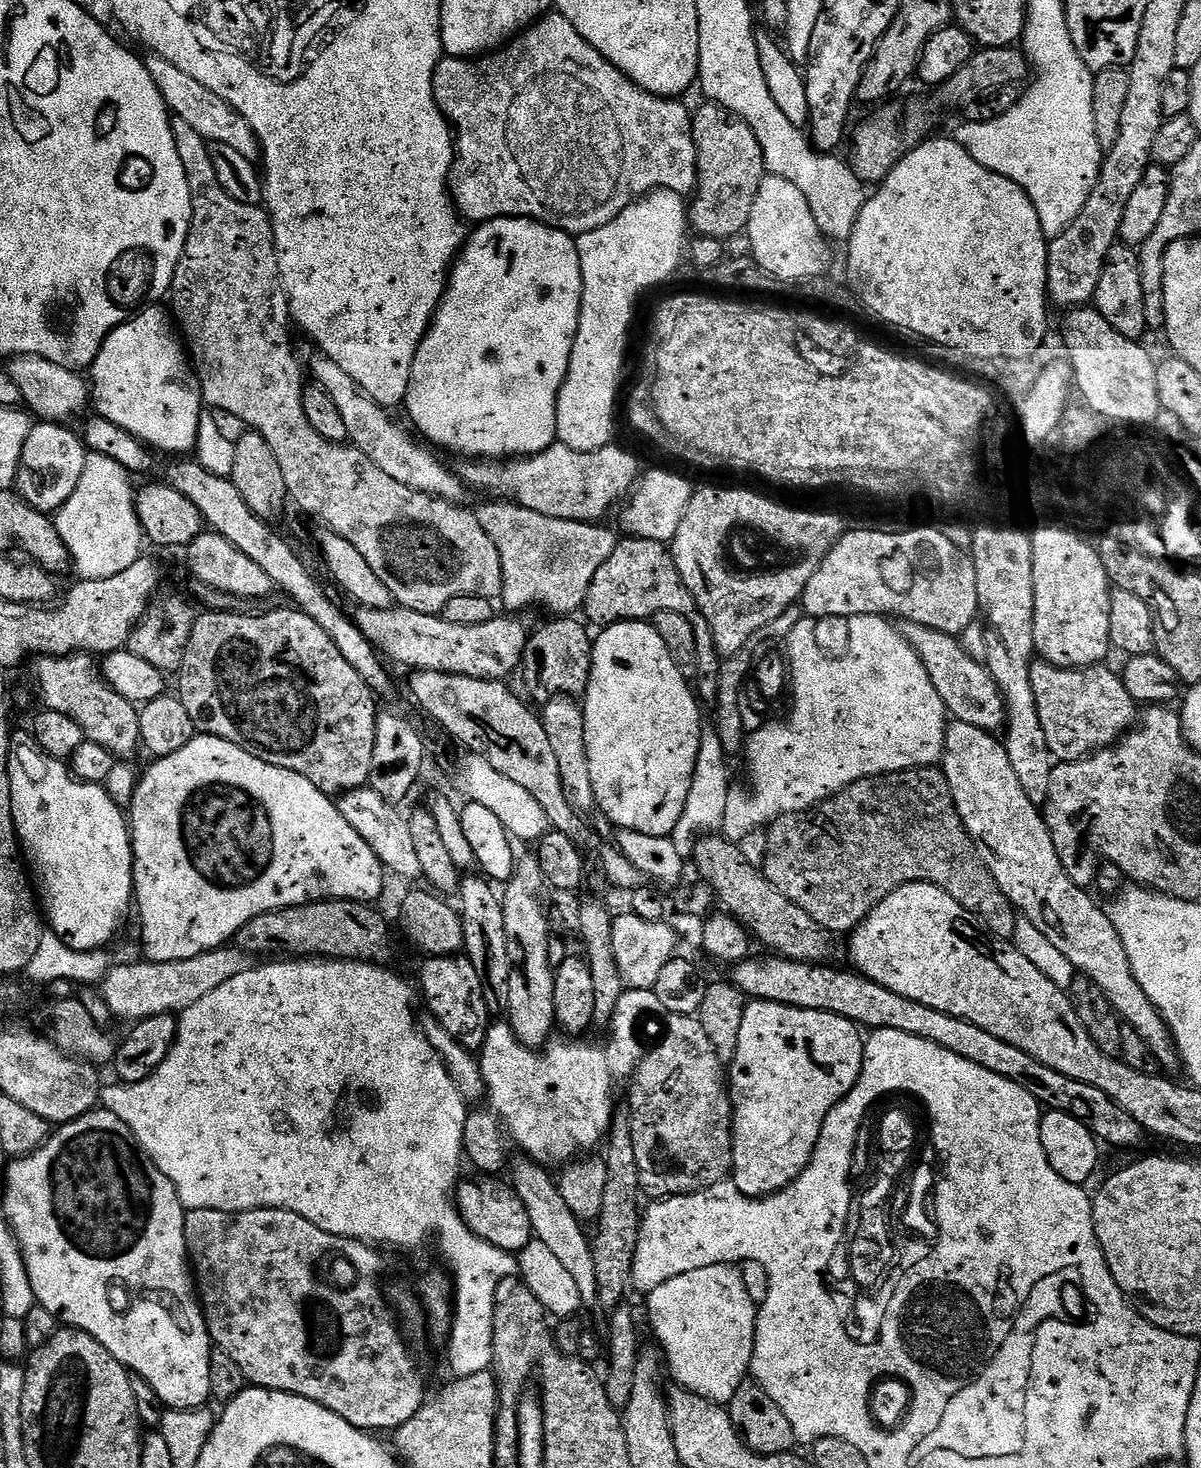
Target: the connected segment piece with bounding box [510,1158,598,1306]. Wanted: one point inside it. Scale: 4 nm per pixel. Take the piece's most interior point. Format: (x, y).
(550, 1218)

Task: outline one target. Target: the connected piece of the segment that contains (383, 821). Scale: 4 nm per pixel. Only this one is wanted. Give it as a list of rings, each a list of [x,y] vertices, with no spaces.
[[[367,786],[345,792],[339,797],[338,807],[342,818],[366,838],[370,850],[378,854],[380,863],[384,865],[389,873],[401,876],[404,880],[421,879],[420,867],[418,866],[418,853],[414,851],[414,842],[410,838],[410,826],[407,819],[402,815],[399,816],[397,805],[387,804],[385,800],[375,790]]]

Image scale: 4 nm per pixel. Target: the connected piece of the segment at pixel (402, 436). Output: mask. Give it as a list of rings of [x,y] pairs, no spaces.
[[[316,354],[312,360],[310,376],[315,383],[320,385],[328,397],[338,406],[342,414],[342,422],[346,422],[346,434],[351,447],[362,450],[378,470],[390,474],[394,482],[402,482],[402,486],[410,486],[410,490],[418,490],[422,494],[436,496],[439,500],[449,500],[451,504],[463,505],[466,485],[455,471],[446,468],[419,439],[411,440],[394,421],[389,413],[375,404],[370,397],[334,362],[329,356]]]

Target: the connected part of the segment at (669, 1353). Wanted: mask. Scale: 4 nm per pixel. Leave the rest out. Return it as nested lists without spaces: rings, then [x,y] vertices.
[[[704,1264],[702,1270],[690,1270],[690,1274],[678,1274],[662,1286],[658,1286],[653,1292],[647,1293],[648,1300],[648,1320],[652,1323],[652,1332],[656,1335],[655,1343],[662,1349],[663,1359],[666,1361],[666,1368],[672,1371],[672,1376],[679,1387],[686,1389],[687,1392],[698,1394],[706,1398],[712,1404],[727,1406],[734,1398],[735,1391],[741,1383],[747,1381],[750,1376],[752,1366],[752,1355],[754,1354],[754,1342],[756,1341],[756,1313],[758,1306],[750,1298],[750,1293],[746,1291],[746,1285],[742,1282],[742,1274],[739,1267],[731,1264]]]

